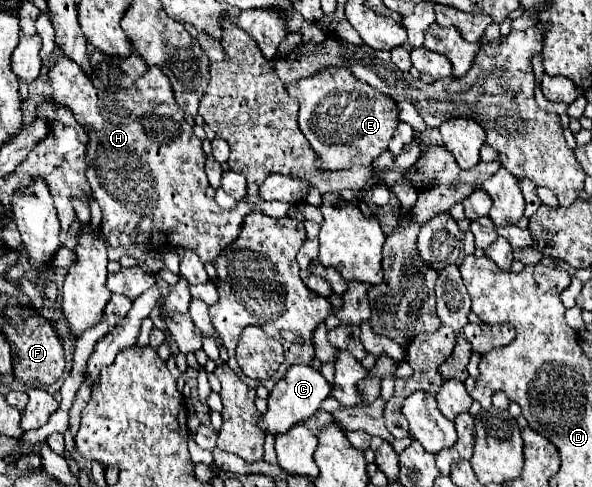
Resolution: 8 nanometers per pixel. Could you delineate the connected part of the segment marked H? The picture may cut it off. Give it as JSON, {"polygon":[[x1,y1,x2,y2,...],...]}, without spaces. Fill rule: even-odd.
{"polygon":[[58,57,54,65,48,69,48,83,52,87,52,99,58,101,60,105,66,105,74,111,76,121,90,131,90,143,88,143,88,181,94,193,94,199,98,201,102,209,102,223,100,229,108,239,110,247,122,245,136,245,136,243,146,243,146,245,156,241,158,245,168,243,168,245,180,245,194,249,200,259,214,261,218,253,230,245,242,229,242,219,246,213,259,210,274,218,285,217,291,205,278,201,262,202,261,205,254,206,249,203,238,203,234,209,226,211,216,205,214,199,206,197,208,188,208,177,204,171,204,151,202,151,202,141,194,135,192,127,184,121,184,111,176,105,176,97,172,93,172,83,168,77,164,77,160,67,150,67,130,89,110,93,106,95,104,91,96,89,90,79,84,75,84,71,70,61,68,57]]}

